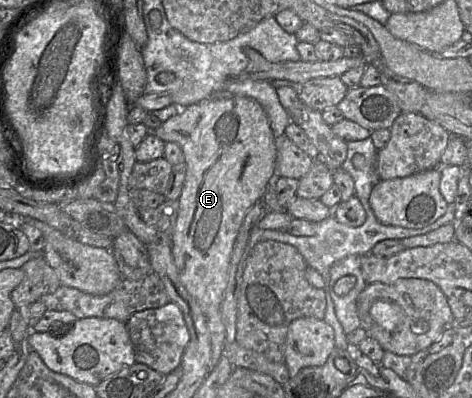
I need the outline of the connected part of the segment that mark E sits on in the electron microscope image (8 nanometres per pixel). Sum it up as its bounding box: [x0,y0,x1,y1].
[148,95,278,317]

